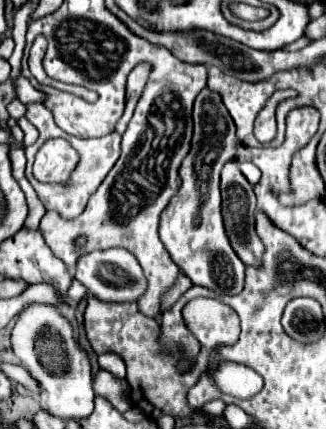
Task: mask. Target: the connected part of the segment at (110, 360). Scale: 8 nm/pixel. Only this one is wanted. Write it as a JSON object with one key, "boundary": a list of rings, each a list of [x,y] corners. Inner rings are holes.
{"boundary":[[[106,353],[106,355],[100,355],[98,357],[98,363],[102,369],[114,373],[114,377],[126,377],[126,367],[124,367],[124,361],[114,355],[114,353]]]}

